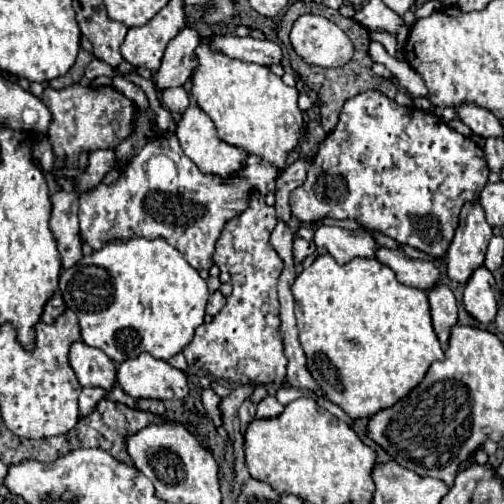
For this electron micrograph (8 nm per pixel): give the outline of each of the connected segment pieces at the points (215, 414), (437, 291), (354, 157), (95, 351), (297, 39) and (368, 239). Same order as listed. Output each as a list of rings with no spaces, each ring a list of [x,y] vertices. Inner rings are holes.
[[[203,390],[203,406],[205,406],[205,410],[207,410],[207,414],[211,416],[211,420],[213,420],[213,424],[217,426],[217,428],[221,428],[221,424],[223,424],[223,418],[221,418],[221,410],[219,410],[219,402],[221,402],[221,398],[213,392],[213,390]]]
[[[435,286],[429,290],[429,304],[431,304],[431,318],[437,338],[443,346],[447,346],[449,332],[457,324],[457,300],[447,286]]]
[[[369,90],[369,92],[357,94],[355,98],[349,98],[343,104],[341,114],[339,114],[339,124],[321,142],[321,146],[319,146],[319,150],[317,150],[315,156],[317,156],[317,160],[313,160],[313,164],[311,164],[311,168],[307,172],[307,180],[299,188],[295,188],[291,192],[291,198],[289,198],[291,212],[301,222],[315,222],[315,220],[323,220],[323,218],[333,218],[333,220],[347,220],[349,218],[349,220],[355,220],[363,228],[369,228],[369,230],[373,230],[377,234],[385,234],[385,236],[393,238],[399,244],[407,244],[411,248],[417,248],[421,252],[427,252],[427,254],[431,254],[435,258],[441,258],[447,252],[447,248],[451,244],[451,238],[455,234],[455,228],[459,224],[459,212],[461,212],[463,204],[477,200],[479,190],[481,190],[483,184],[487,184],[487,176],[489,176],[489,168],[487,168],[487,162],[485,162],[485,154],[483,154],[483,150],[471,138],[455,132],[453,128],[449,128],[435,114],[423,112],[423,110],[415,110],[415,108],[399,106],[395,100],[389,100],[385,94],[379,94],[377,90]]]
[[[75,342],[69,352],[71,368],[77,374],[81,386],[99,386],[111,390],[115,384],[115,362],[99,348],[91,348],[85,342]]]
[[[299,16],[289,38],[299,58],[321,68],[345,66],[353,56],[353,42],[349,36],[325,16]]]
[[[321,226],[315,230],[313,238],[319,250],[327,250],[337,264],[347,264],[353,258],[375,258],[375,238],[359,228],[347,230],[341,226]]]

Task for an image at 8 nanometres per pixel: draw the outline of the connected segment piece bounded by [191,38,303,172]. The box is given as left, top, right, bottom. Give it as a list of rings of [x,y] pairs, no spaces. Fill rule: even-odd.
[[[203,38],[195,50],[197,68],[191,76],[193,96],[199,108],[213,120],[217,136],[231,146],[263,158],[279,172],[287,168],[289,152],[299,144],[303,128],[303,112],[297,106],[297,88],[287,86],[269,68],[227,58],[213,52],[209,38]]]

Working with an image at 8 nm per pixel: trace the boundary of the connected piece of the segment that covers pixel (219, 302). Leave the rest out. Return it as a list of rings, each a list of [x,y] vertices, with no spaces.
[[[217,290],[217,292],[213,292],[213,294],[209,296],[209,302],[207,302],[207,314],[215,316],[223,306],[225,306],[225,296]]]

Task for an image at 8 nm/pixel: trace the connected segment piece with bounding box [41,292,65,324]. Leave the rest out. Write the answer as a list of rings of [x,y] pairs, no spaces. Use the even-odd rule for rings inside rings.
[[[57,292],[57,294],[45,304],[45,310],[43,310],[41,320],[43,320],[45,324],[51,324],[51,322],[55,322],[55,318],[57,318],[59,314],[63,314],[63,312],[65,312],[65,302],[63,302],[61,294]]]

